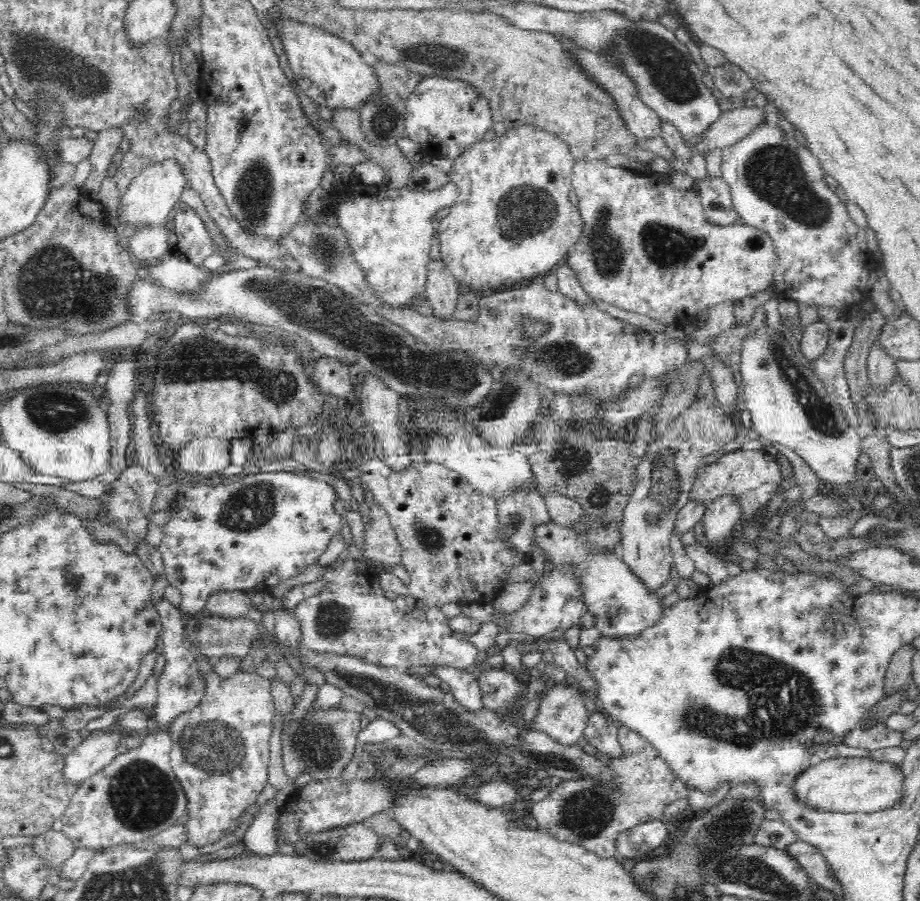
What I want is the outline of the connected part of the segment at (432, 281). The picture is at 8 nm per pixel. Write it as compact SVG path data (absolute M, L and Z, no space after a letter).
M430 258L426 266L425 295L434 308L434 316L449 319L456 308L460 285L444 260Z

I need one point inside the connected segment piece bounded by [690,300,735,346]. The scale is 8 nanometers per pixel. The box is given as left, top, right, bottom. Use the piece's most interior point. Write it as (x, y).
(721, 318)

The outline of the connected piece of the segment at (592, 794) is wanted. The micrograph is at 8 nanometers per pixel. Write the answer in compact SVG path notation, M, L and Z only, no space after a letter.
M627 726L618 730L619 742L624 750L622 759L608 759L608 764L617 772L619 786L616 789L604 789L596 781L564 781L544 800L533 804L531 812L538 821L539 828L553 837L582 845L600 857L616 857L615 838L628 828L634 828L642 822L658 820L662 811L679 798L687 798L688 810L693 813L707 811L726 798L733 784L723 783L714 794L690 791L668 769L668 764L645 742L637 732Z

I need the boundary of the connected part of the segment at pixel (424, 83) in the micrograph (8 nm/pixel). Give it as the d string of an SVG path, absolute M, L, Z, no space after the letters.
M438 76L422 77L420 84L410 94L405 109L405 136L417 142L424 155L436 158L456 159L462 156L464 150L467 150L476 142L479 143L484 138L484 134L488 130L492 130L492 126L495 123L489 102L471 84Z

